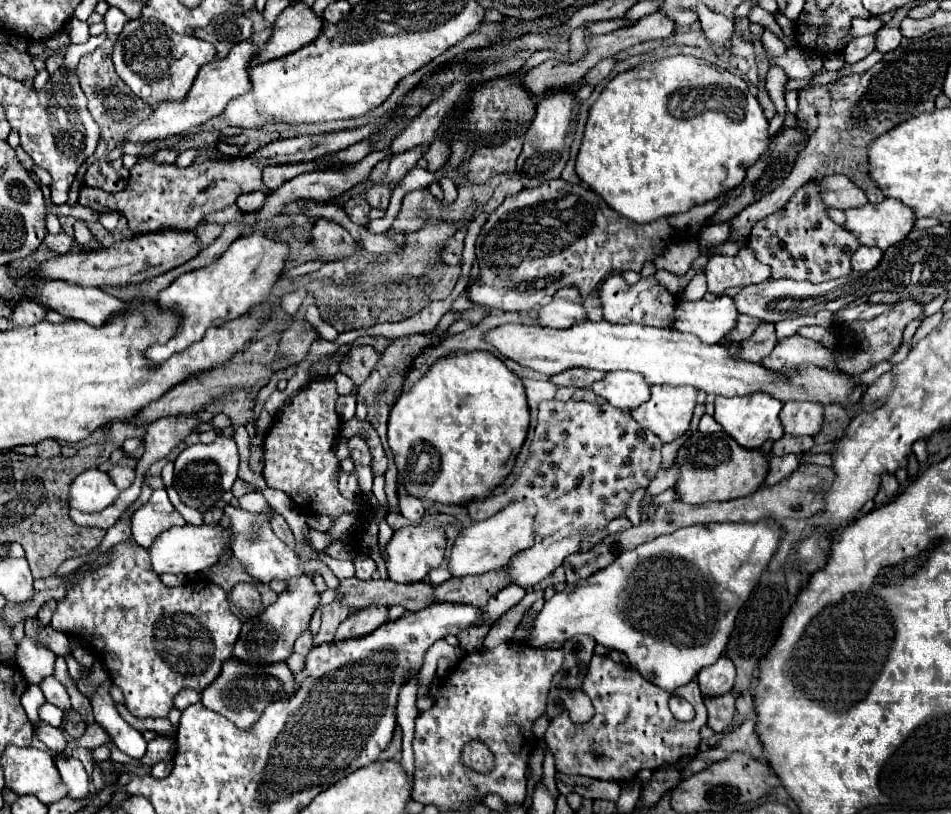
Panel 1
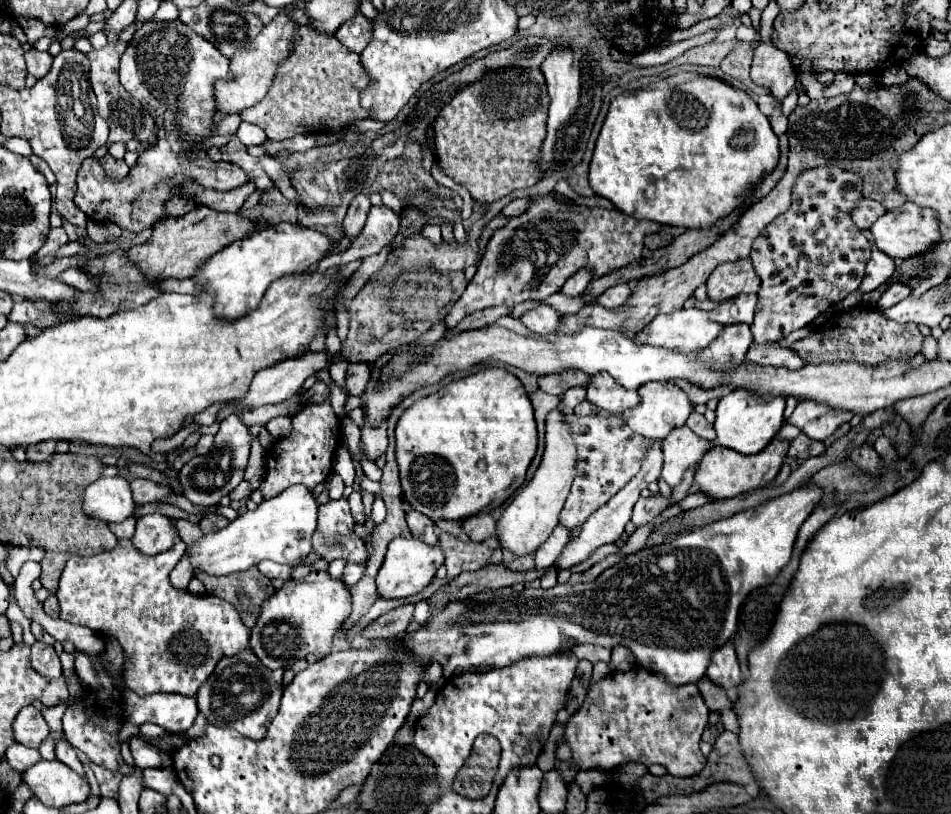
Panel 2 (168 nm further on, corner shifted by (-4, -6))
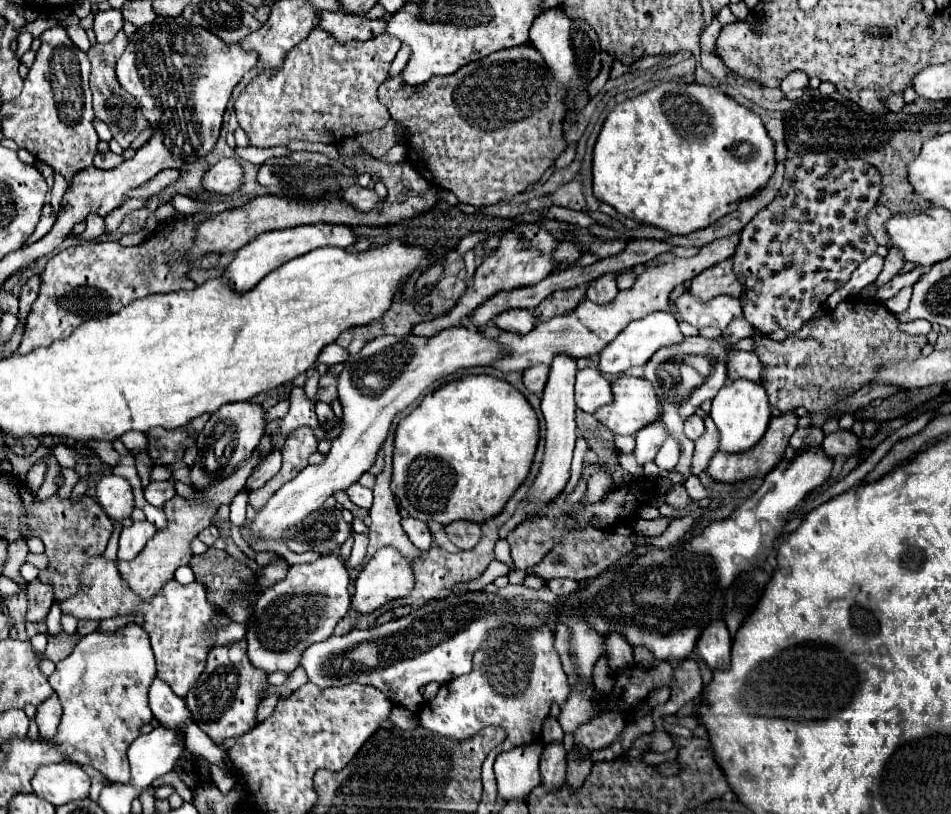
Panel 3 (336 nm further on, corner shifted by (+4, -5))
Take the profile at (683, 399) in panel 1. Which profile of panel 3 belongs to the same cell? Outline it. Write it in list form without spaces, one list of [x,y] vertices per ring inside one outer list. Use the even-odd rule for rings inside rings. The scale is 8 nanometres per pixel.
[[[620,375],[616,381],[612,381],[612,395],[614,395],[612,405],[606,405],[604,409],[598,409],[594,413],[598,417],[598,421],[602,425],[606,425],[612,433],[636,435],[642,427],[654,423],[662,415],[662,407],[660,407],[660,401],[656,397],[656,389],[646,379]]]

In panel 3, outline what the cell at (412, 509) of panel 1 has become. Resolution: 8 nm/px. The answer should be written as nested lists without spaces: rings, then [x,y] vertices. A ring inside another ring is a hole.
[[[404,517],[402,519],[402,527],[408,533],[410,541],[418,549],[422,549],[422,551],[428,551],[430,549],[430,545],[432,545],[432,533],[430,533],[430,529],[428,529],[428,525],[424,521],[412,519],[412,517]]]

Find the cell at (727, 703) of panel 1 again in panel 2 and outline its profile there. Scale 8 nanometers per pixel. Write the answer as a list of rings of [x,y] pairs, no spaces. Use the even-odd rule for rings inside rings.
[[[702,678],[698,682],[698,688],[700,688],[702,698],[704,698],[704,702],[706,702],[706,706],[708,706],[710,712],[718,712],[720,714],[724,708],[730,708],[732,706],[732,702],[728,700],[726,692],[720,686],[716,688],[708,678]]]

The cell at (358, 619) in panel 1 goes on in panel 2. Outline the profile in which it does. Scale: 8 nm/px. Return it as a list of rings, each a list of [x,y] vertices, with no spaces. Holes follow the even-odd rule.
[[[412,604],[394,608],[394,610],[386,612],[386,614],[382,614],[380,618],[376,618],[374,622],[370,622],[360,634],[364,638],[370,638],[370,640],[396,638],[396,636],[400,636],[400,634],[406,632],[406,628],[408,628],[408,624],[412,620],[412,612],[414,612]]]

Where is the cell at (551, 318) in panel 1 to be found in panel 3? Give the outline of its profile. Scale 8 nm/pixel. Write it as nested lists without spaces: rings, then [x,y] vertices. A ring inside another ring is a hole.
[[[508,309],[494,317],[494,325],[512,333],[528,333],[536,325],[536,317],[528,309]]]

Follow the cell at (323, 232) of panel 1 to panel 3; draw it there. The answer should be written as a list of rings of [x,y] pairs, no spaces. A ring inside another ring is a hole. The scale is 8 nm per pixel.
[[[352,185],[344,191],[344,199],[358,211],[370,211],[374,209],[374,205],[380,201],[380,197],[376,195],[374,189],[370,187],[360,187],[360,185]]]

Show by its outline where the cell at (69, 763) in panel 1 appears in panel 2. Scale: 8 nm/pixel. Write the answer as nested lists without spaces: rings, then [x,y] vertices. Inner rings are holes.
[[[64,738],[56,744],[56,758],[58,758],[62,764],[66,764],[70,770],[74,770],[76,774],[80,774],[80,776],[84,774],[84,766],[80,764],[80,760],[78,760],[74,748],[72,748]]]

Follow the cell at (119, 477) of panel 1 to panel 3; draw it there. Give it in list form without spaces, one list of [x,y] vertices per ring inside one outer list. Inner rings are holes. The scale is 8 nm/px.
[[[172,477],[170,481],[162,481],[162,483],[152,481],[152,483],[144,489],[144,497],[146,497],[146,501],[148,501],[150,505],[154,505],[154,507],[164,507],[164,503],[170,501],[170,499],[176,495],[174,483],[176,483],[174,477]]]

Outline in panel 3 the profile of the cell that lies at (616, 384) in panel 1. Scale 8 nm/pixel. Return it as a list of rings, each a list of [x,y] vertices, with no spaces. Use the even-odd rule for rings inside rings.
[[[582,369],[576,375],[576,405],[586,413],[594,413],[598,407],[612,403],[610,381],[596,369]]]

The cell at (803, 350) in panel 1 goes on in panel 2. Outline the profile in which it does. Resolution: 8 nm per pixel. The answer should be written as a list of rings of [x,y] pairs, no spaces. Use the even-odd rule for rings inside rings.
[[[752,344],[746,358],[748,362],[756,362],[760,366],[786,366],[790,370],[806,366],[800,354],[796,354],[792,348],[784,348],[778,344],[764,344],[764,346]]]

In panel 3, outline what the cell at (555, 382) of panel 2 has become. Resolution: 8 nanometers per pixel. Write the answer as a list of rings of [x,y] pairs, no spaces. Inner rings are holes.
[[[534,365],[524,371],[524,385],[532,393],[542,393],[548,381],[548,365]]]

